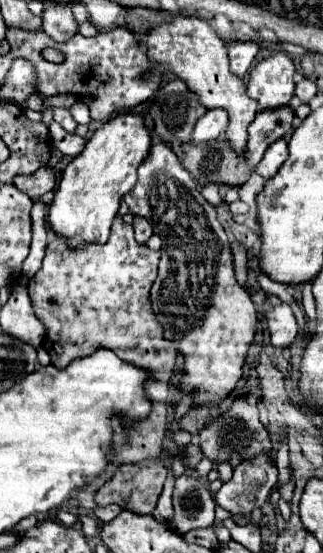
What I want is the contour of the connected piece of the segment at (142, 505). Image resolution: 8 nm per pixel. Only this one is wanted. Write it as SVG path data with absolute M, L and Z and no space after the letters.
M159 459L137 465L123 465L113 479L97 491L97 505L121 505L133 513L153 513L163 489L167 469Z

